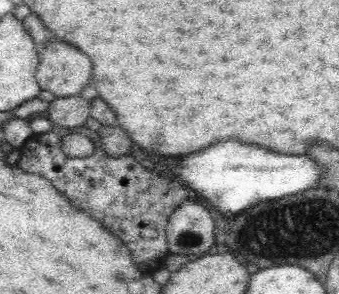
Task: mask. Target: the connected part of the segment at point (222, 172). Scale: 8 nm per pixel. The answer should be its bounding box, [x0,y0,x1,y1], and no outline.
[176,143,319,215]

